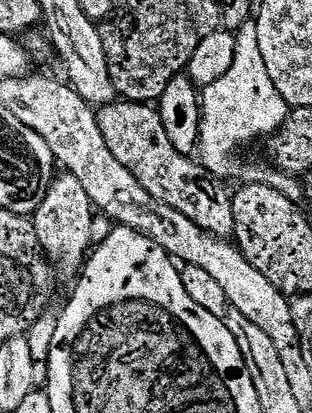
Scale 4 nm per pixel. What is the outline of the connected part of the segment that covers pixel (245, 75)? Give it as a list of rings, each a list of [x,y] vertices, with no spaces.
[[[248,36],[245,42],[239,43],[235,65],[229,67],[220,79],[214,80],[202,90],[202,113],[198,143],[198,158],[205,170],[213,176],[228,174],[236,166],[236,149],[248,146],[251,142],[267,139],[274,134],[277,127],[288,117],[290,107],[284,97],[274,88],[269,73],[264,70],[264,61],[256,48],[255,37]]]

